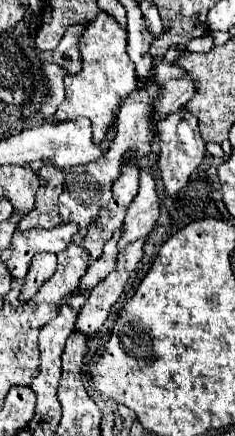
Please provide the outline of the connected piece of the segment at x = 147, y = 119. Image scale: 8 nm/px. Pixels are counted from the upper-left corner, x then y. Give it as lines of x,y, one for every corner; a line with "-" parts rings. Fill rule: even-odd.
149,87
149,89
139,89
133,91
123,105
119,107
119,113
115,117
115,137
111,139
111,147
103,153
101,159
87,163
83,167
73,167
65,171
65,183
63,183
63,195
59,197
59,215
61,221
75,221
79,223
79,231
73,235
73,243
81,245
85,235
87,235
87,227
91,221
95,221
95,215
99,215
101,207
105,207
111,199
111,185
113,181
121,175
123,163
127,159
141,159
145,153
151,151
151,141
155,137
155,125
153,125
153,109
151,103
153,99
157,99
159,91
157,87

